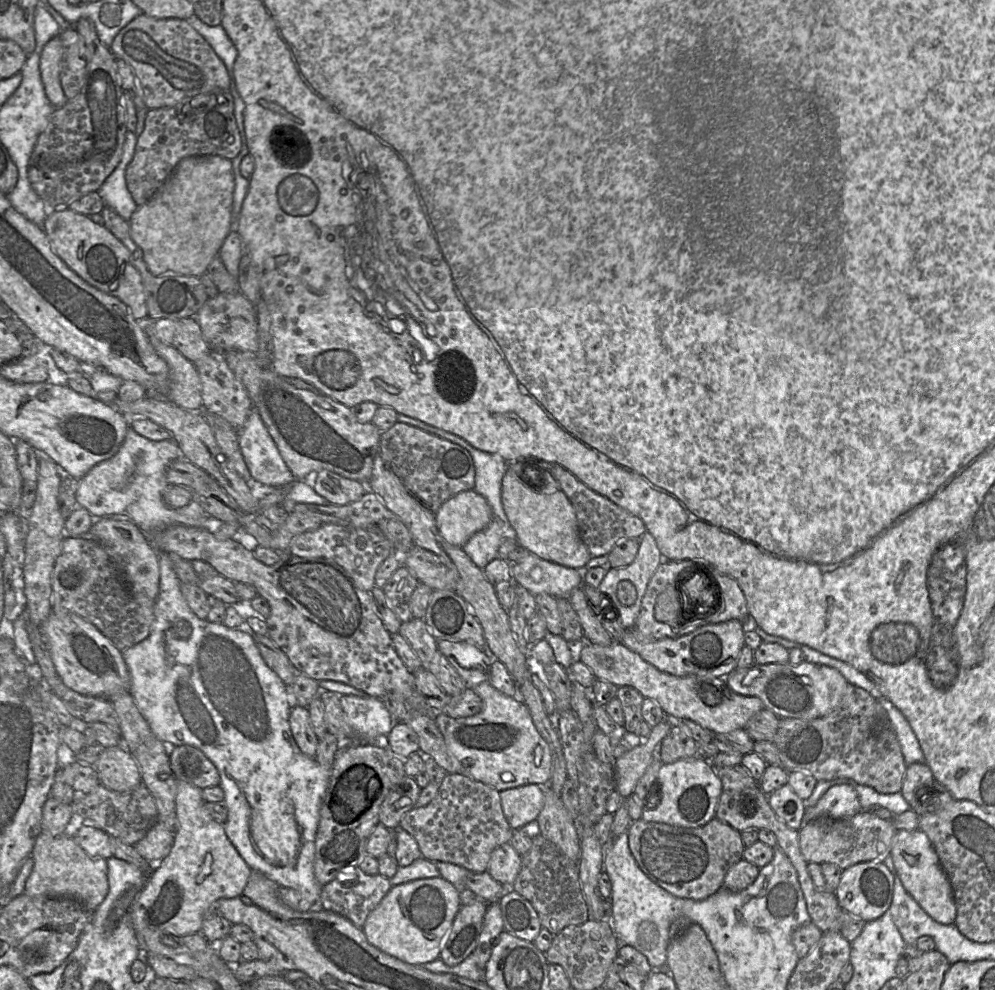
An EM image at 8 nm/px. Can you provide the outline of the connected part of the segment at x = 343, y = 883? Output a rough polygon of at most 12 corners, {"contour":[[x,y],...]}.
{"contour":[[356,867],[322,887],[321,905],[362,929],[391,887]]}

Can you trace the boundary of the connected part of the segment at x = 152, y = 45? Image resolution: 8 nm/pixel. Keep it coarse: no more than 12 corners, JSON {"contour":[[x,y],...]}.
{"contour":[[141,14],[110,50],[148,109],[230,88],[184,19]]}

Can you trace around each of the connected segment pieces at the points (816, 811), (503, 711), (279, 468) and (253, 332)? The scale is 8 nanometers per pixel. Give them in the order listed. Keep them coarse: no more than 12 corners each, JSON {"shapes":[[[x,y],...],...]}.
{"shapes":[[[850,784],[829,788],[810,808],[802,826],[827,816],[850,817],[862,810]],[[488,681],[471,717],[435,722],[460,772],[497,791],[548,785],[528,707]],[[257,411],[239,431],[254,480],[295,481]],[[240,291],[195,315],[210,349],[258,351],[254,306]]]}

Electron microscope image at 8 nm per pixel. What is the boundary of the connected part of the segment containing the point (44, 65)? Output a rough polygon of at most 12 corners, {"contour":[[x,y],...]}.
{"contour":[[59,36],[41,52],[40,74],[54,108],[68,100],[60,82],[63,46]]}

